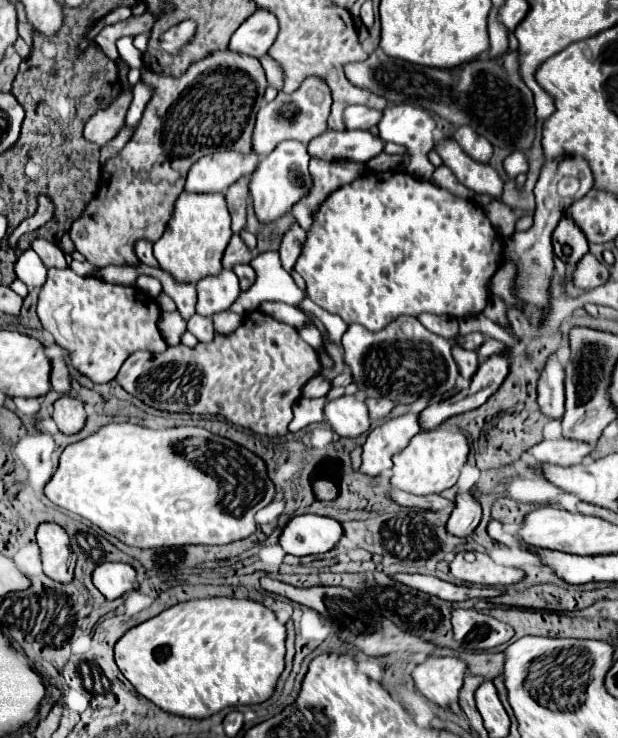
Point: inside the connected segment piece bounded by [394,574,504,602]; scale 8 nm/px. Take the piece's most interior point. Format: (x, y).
(434, 587)

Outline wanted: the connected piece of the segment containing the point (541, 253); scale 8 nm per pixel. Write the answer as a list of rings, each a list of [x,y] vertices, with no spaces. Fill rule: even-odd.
[[[560,156],[556,160],[550,160],[544,164],[542,172],[540,172],[540,178],[536,182],[536,188],[534,188],[534,194],[536,194],[536,214],[534,214],[534,226],[526,232],[516,232],[512,234],[508,240],[506,240],[506,258],[508,260],[514,260],[518,270],[520,270],[520,276],[518,276],[518,296],[526,302],[526,308],[524,308],[524,314],[536,322],[540,312],[542,312],[542,302],[548,300],[548,294],[550,294],[550,278],[554,274],[554,250],[552,250],[552,232],[556,228],[556,224],[560,222],[560,218],[564,216],[566,208],[576,200],[576,198],[582,198],[590,188],[594,186],[594,176],[592,176],[592,170],[588,168],[588,162],[582,158],[582,156]],[[564,176],[574,176],[580,180],[580,188],[576,192],[576,196],[572,198],[562,198],[556,190],[558,182],[564,178]]]

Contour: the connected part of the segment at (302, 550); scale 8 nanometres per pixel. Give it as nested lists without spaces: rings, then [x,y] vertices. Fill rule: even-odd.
[[[302,514],[286,524],[280,546],[294,556],[324,554],[332,550],[342,536],[344,528],[340,522],[318,514]]]

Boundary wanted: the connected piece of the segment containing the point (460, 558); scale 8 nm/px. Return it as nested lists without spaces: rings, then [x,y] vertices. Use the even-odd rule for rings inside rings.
[[[458,552],[450,562],[450,572],[462,582],[480,586],[510,586],[524,576],[520,568],[500,566],[488,554],[482,552],[474,552],[474,562],[468,562],[464,558],[464,552]]]

